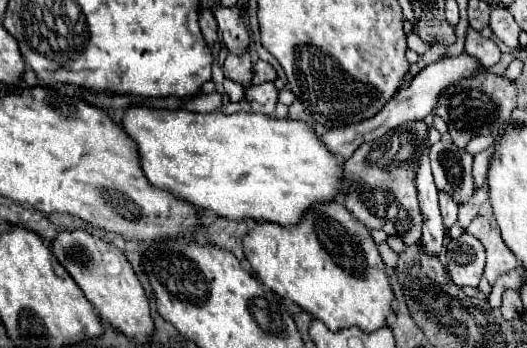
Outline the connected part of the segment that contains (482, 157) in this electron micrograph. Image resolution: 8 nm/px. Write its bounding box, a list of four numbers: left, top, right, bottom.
[473,146,493,190]

